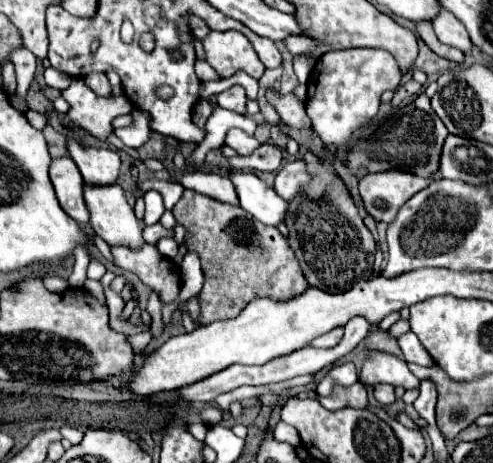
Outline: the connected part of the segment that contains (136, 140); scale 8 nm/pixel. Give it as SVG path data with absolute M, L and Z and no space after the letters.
M134 107L131 111L134 117L133 125L125 128L119 128L114 131L118 138L126 147L138 149L148 141L151 129L149 127L149 114L146 111Z

